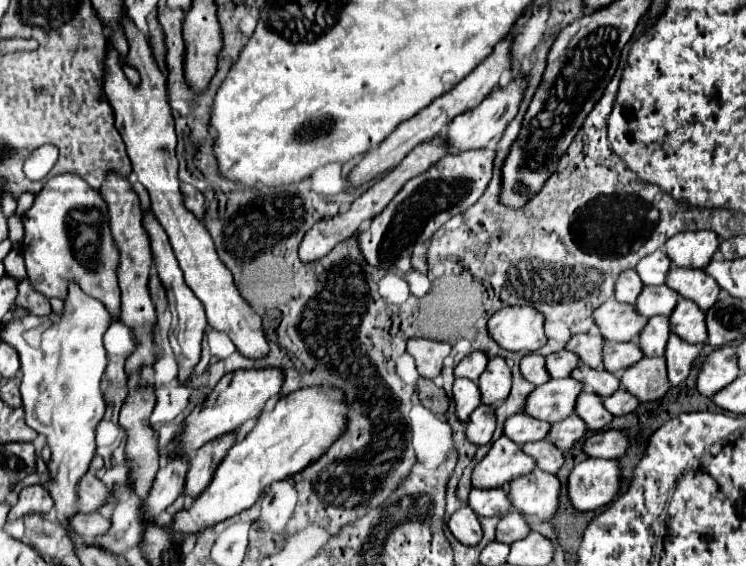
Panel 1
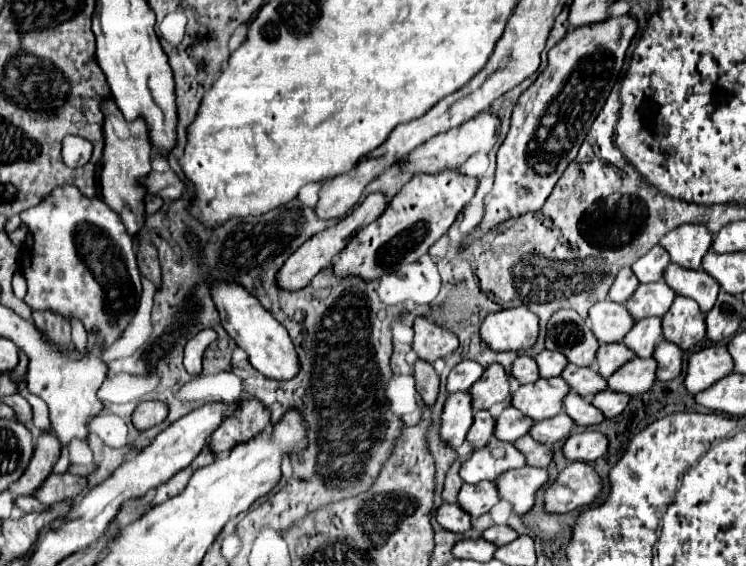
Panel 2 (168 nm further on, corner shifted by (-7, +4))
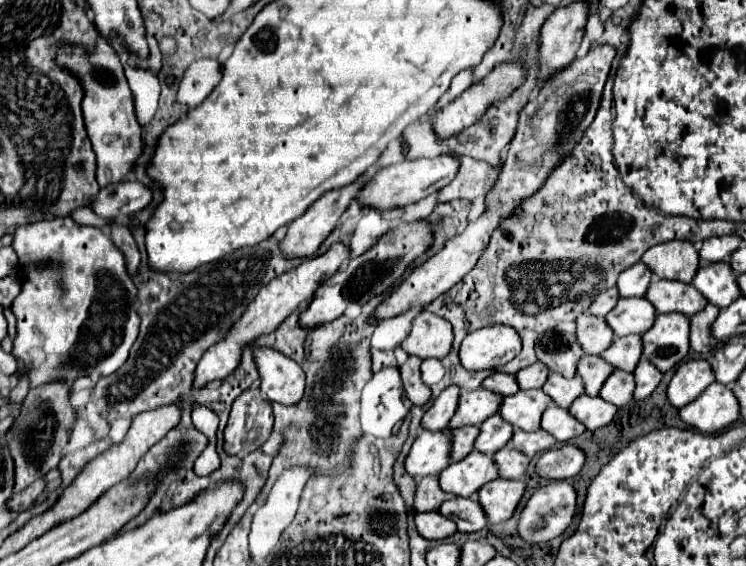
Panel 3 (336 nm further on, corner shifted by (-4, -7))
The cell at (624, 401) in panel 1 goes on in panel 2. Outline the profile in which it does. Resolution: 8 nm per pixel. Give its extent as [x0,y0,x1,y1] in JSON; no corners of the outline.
[591,390,629,418]

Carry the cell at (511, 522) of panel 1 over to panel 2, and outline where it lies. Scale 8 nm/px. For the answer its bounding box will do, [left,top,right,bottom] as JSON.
[481,526,519,546]

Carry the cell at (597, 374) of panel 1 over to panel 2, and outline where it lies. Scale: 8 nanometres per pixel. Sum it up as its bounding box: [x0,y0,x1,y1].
[561,364,607,398]

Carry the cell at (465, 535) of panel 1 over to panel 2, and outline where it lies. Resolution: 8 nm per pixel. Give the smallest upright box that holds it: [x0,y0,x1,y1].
[435,504,471,532]

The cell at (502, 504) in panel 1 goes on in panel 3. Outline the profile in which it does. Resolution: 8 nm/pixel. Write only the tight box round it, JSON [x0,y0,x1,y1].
[440,497,488,533]

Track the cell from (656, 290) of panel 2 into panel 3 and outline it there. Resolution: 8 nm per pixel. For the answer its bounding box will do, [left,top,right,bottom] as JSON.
[606,297,656,337]

